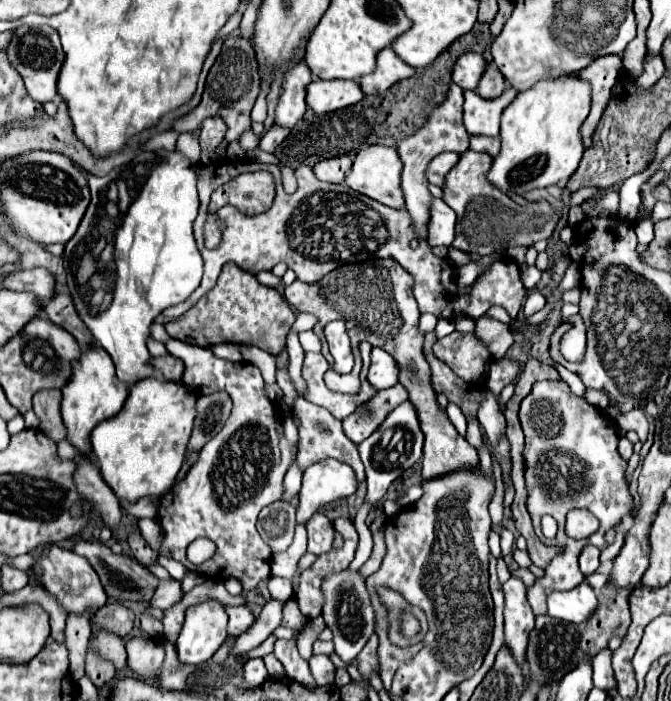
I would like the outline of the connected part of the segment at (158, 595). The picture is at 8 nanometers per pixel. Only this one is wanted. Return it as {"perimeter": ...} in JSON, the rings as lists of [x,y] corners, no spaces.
{"perimeter":[[[169,578],[169,580],[159,580],[159,586],[157,586],[157,590],[155,590],[155,596],[153,596],[153,600],[151,600],[151,606],[165,610],[165,608],[169,608],[171,604],[179,602],[181,596],[183,596],[181,584],[179,584],[177,580],[173,580],[173,578]]]}

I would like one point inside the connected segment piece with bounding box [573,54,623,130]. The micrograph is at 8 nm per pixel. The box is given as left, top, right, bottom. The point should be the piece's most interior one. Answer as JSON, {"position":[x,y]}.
{"position":[602,73]}

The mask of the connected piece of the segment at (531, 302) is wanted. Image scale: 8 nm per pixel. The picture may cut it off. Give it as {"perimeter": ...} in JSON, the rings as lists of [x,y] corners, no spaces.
{"perimeter":[[[533,290],[533,292],[529,292],[529,296],[527,296],[527,300],[525,300],[525,306],[523,306],[523,314],[529,318],[529,316],[533,316],[535,312],[539,312],[543,306],[545,306],[545,298],[537,292],[537,290]]]}

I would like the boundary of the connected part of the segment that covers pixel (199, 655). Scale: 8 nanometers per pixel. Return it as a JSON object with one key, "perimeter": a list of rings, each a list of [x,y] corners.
{"perimeter":[[[207,600],[185,612],[183,630],[175,642],[177,656],[183,664],[199,666],[207,662],[227,640],[227,614],[223,604]]]}

